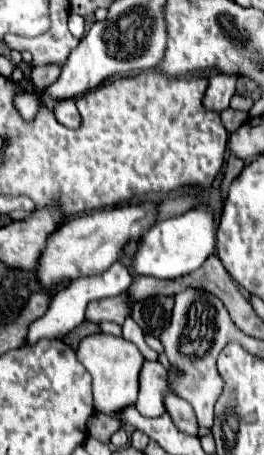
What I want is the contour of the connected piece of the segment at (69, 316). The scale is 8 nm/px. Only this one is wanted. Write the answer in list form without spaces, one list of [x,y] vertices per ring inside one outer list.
[[[116,262],[112,264],[108,270],[104,270],[102,274],[96,274],[96,276],[84,276],[84,278],[74,278],[66,288],[58,290],[48,312],[44,314],[44,318],[38,318],[32,326],[30,326],[30,332],[28,332],[28,344],[32,342],[38,342],[40,338],[54,338],[58,334],[68,334],[70,330],[74,330],[76,326],[80,326],[84,322],[84,312],[86,312],[86,306],[88,302],[92,300],[100,300],[100,298],[108,298],[108,296],[118,296],[122,292],[126,292],[132,284],[132,276],[128,274],[128,270]]]

